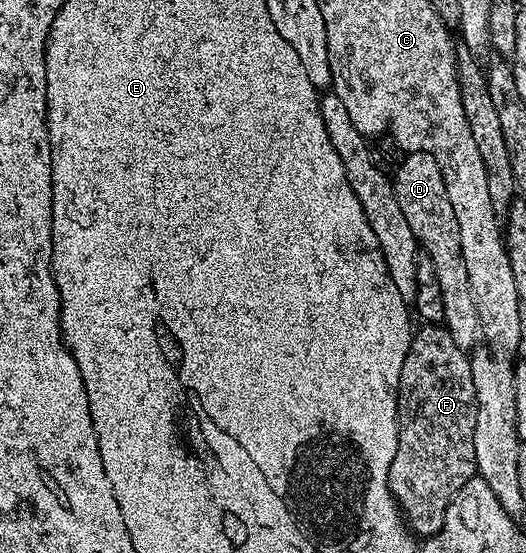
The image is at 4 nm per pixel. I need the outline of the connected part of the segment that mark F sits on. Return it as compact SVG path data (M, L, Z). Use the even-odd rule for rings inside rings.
M422 324L413 331L404 368L400 368L398 385L398 443L396 456L388 472L388 484L411 531L418 536L429 536L440 530L454 493L464 488L466 481L475 477L476 448L476 388L472 384L470 354L461 350L442 324Z

